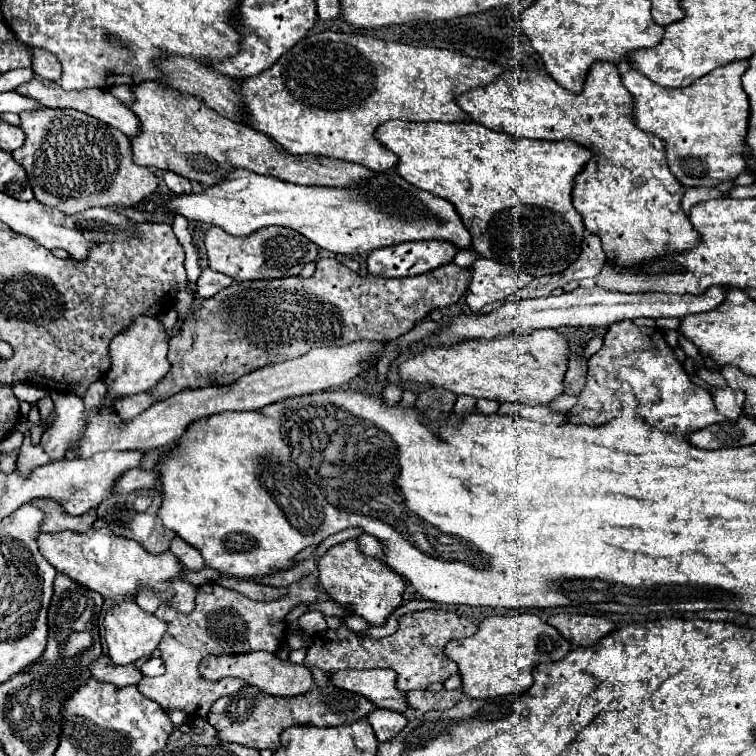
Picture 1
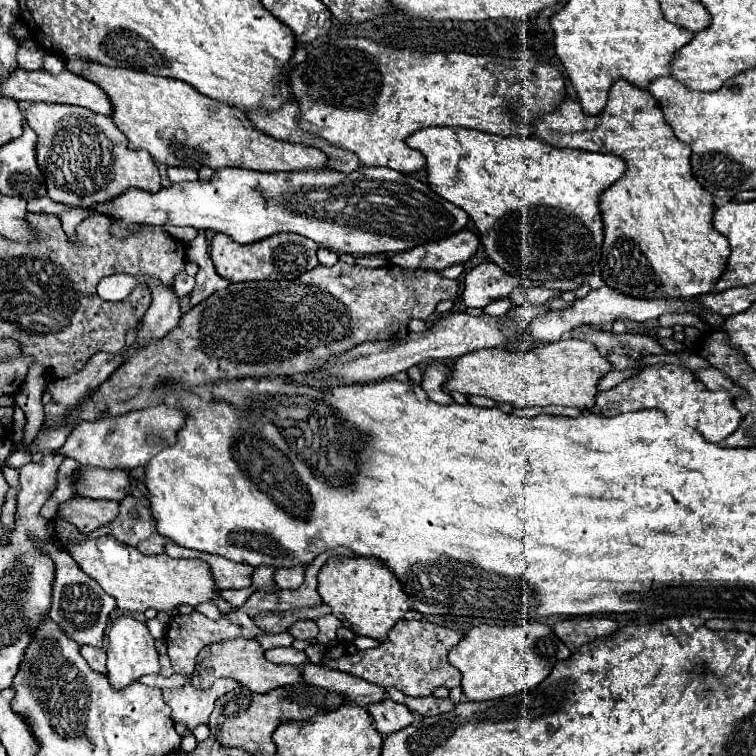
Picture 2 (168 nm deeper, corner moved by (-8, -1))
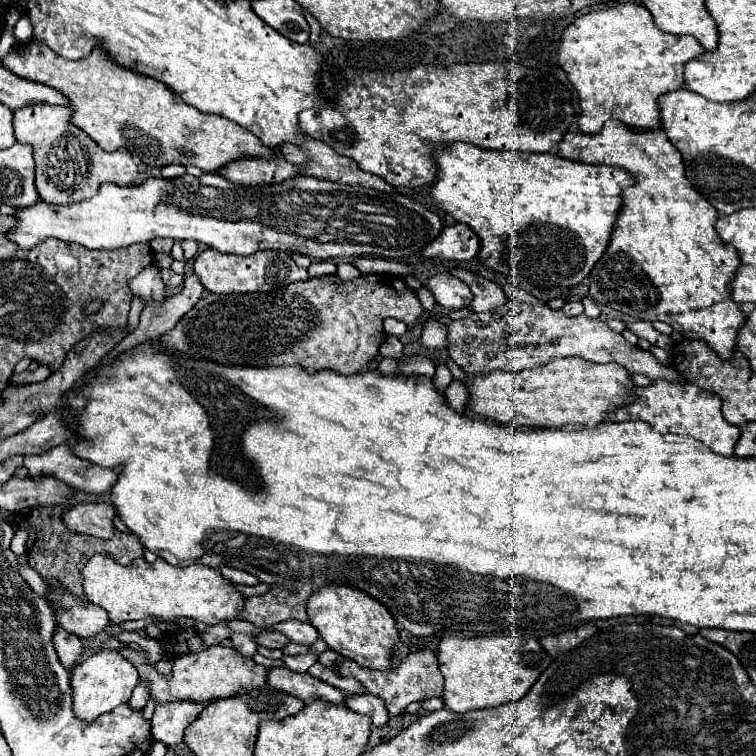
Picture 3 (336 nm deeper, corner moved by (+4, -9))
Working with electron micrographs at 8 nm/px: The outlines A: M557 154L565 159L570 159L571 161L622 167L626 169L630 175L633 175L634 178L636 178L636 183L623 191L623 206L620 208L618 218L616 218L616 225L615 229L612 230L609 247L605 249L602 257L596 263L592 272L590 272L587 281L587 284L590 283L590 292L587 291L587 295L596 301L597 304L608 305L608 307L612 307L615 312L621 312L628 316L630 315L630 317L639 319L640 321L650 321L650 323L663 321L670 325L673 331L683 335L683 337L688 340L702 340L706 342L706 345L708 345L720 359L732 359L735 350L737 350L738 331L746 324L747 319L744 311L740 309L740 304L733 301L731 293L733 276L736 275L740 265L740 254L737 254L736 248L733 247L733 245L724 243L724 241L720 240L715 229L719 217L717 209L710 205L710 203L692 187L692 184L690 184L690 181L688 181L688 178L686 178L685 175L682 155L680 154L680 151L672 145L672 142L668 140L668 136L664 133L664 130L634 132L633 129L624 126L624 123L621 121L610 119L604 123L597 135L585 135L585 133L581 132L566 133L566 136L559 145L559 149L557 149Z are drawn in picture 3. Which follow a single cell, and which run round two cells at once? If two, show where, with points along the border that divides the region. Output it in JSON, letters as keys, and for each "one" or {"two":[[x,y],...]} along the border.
{"A":"one"}

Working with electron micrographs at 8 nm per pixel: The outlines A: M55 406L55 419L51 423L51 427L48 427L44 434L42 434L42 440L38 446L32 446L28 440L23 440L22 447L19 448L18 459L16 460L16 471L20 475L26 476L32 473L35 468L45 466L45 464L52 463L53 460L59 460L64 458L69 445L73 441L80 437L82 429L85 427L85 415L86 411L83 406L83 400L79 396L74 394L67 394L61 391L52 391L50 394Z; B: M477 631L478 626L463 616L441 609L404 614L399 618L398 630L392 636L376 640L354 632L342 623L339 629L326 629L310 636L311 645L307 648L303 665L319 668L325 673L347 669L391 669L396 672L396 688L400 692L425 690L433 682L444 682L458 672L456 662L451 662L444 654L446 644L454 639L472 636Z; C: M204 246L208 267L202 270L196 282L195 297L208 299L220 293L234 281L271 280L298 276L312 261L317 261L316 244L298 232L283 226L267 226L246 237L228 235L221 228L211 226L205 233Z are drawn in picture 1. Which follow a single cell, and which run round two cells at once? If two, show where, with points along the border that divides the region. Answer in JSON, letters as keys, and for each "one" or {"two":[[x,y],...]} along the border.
{"A":"one","B":"one","C":{"two":[[208,267],[216,269],[235,280]]}}

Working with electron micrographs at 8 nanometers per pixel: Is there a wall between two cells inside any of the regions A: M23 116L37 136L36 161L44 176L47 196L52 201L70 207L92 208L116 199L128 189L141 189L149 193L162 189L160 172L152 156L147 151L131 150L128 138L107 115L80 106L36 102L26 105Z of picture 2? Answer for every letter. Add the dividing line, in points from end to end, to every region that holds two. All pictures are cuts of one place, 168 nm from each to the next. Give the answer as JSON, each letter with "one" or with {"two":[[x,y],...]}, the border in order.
{"A":"one"}

